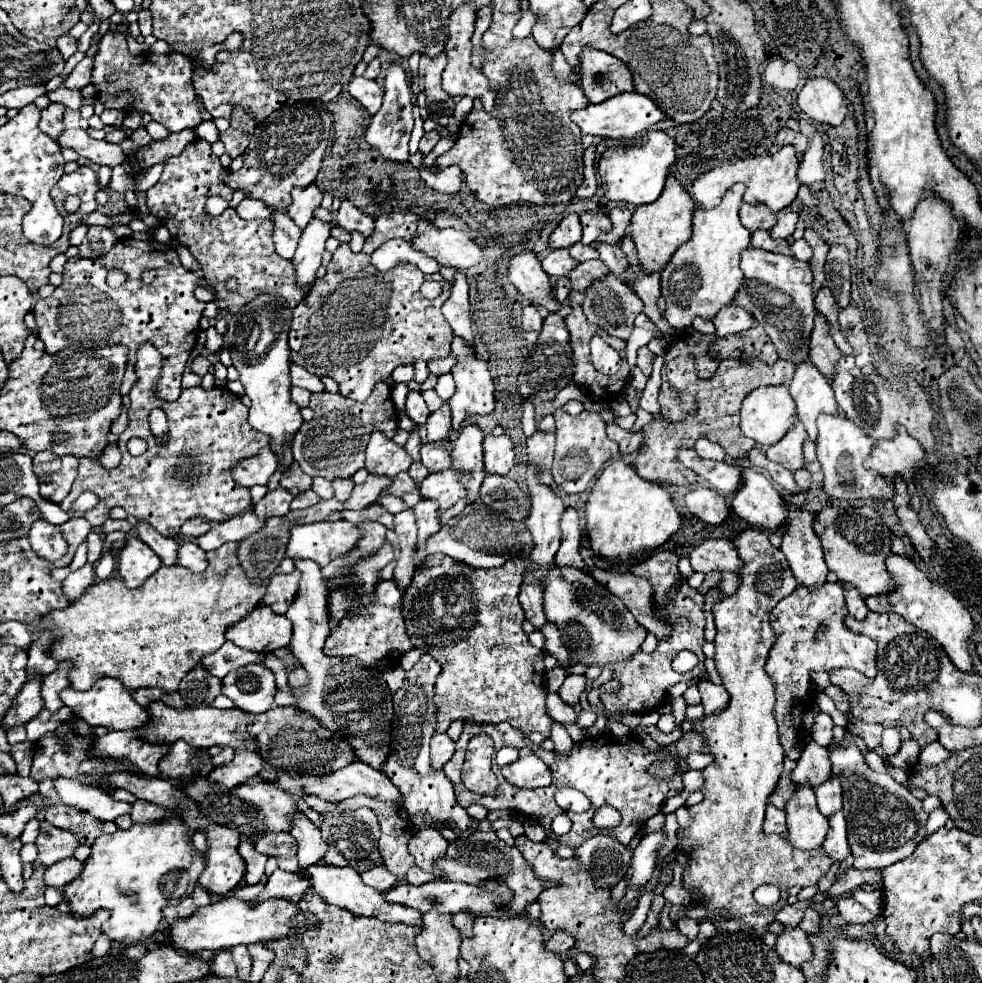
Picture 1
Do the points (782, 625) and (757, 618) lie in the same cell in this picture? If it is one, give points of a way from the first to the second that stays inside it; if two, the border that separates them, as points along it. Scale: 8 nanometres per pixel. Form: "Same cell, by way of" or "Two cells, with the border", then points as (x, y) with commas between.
Two cells, with the border (766, 662), (775, 644), (775, 632), (770, 624), (771, 611), (773, 611), (781, 599), (791, 595), (796, 588)

